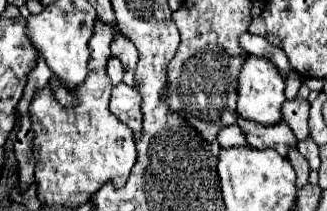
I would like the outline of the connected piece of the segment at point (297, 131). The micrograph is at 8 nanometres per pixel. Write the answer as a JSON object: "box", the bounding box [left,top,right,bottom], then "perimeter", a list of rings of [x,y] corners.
{"box":[281,99,309,141],"perimeter":[[[295,99],[295,101],[285,101],[283,109],[281,109],[281,117],[283,121],[291,127],[293,135],[297,141],[303,141],[309,137],[309,103],[307,99]]]}

